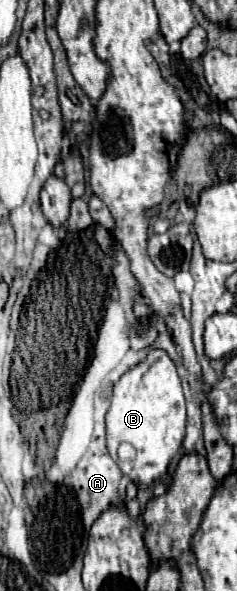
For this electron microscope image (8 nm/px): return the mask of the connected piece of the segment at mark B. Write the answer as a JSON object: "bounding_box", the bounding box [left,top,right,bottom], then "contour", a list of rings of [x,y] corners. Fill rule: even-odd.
{"bounding_box":[106,349,186,485],"contour":[[[150,349],[144,361],[126,371],[112,391],[110,409],[106,413],[106,439],[108,453],[118,463],[122,473],[132,481],[150,485],[166,473],[170,461],[178,455],[184,439],[186,427],[186,399],[182,393],[180,377],[174,361],[162,349]],[[128,443],[134,453],[130,457],[120,457],[120,445]]]}

